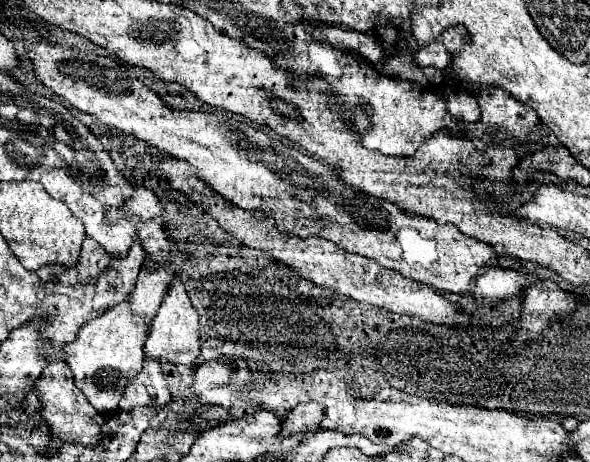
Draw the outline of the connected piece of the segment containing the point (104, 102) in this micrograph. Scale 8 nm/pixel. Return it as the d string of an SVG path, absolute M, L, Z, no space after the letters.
M63 30L61 40L57 42L29 44L27 48L31 70L35 72L37 80L41 80L57 96L65 98L77 110L99 118L103 124L119 128L125 134L133 134L139 140L187 162L195 170L195 174L205 184L209 184L209 188L213 188L217 194L221 194L225 200L237 204L243 210L261 210L263 214L271 216L283 234L291 234L299 238L319 236L319 238L331 240L345 252L373 258L383 268L395 270L405 278L411 278L411 280L435 286L441 292L453 292L453 294L467 292L469 286L475 282L479 270L485 268L489 260L497 256L491 244L463 236L455 228L455 224L439 224L433 218L413 218L387 200L377 200L377 198L371 200L371 196L365 192L357 194L349 184L345 184L339 178L337 168L325 164L323 160L315 160L295 148L289 148L281 144L279 140L263 134L259 128L239 122L233 116L169 108L153 90L149 90L141 80L137 80L137 76L133 76L129 68L121 66L115 58L107 54L109 54L107 50L87 44L83 36L71 34L67 30Z

